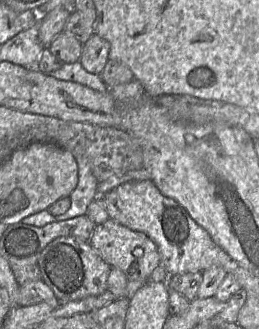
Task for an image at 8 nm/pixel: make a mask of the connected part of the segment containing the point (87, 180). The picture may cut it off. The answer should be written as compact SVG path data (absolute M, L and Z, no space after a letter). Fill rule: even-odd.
M75 155L78 166L78 182L70 194L70 207L62 215L56 216L55 221L63 221L86 215L88 205L98 197L97 180L93 176L91 165L87 158Z

